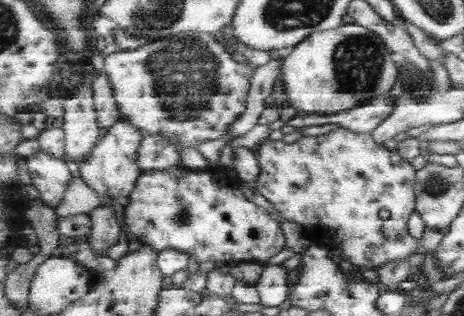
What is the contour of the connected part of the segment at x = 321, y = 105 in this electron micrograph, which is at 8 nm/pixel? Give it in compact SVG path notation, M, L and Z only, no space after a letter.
M357 24L318 31L306 37L284 59L282 81L285 104L298 112L334 115L364 105L378 95L388 94L399 80L401 67L392 61L392 52L373 30Z

